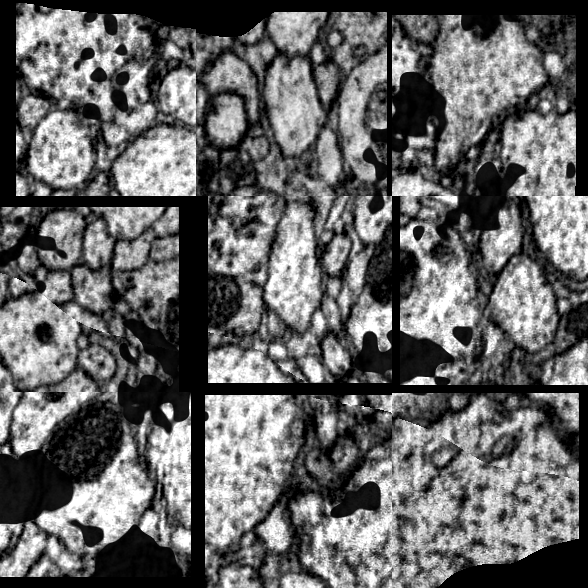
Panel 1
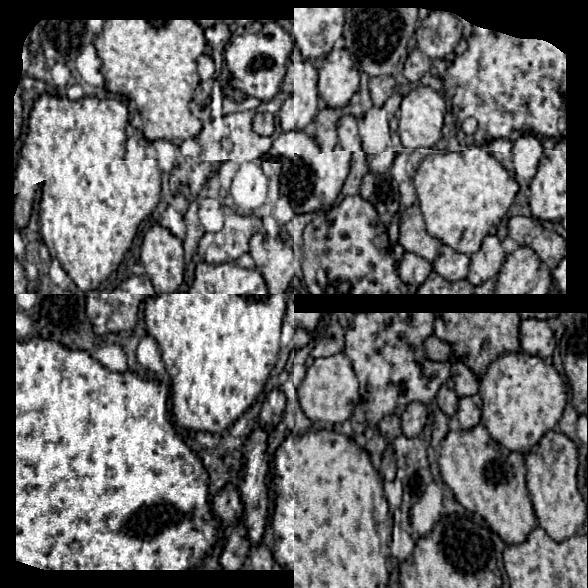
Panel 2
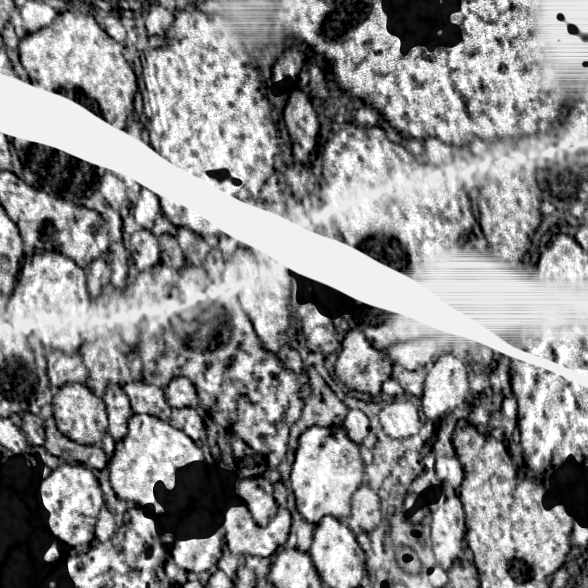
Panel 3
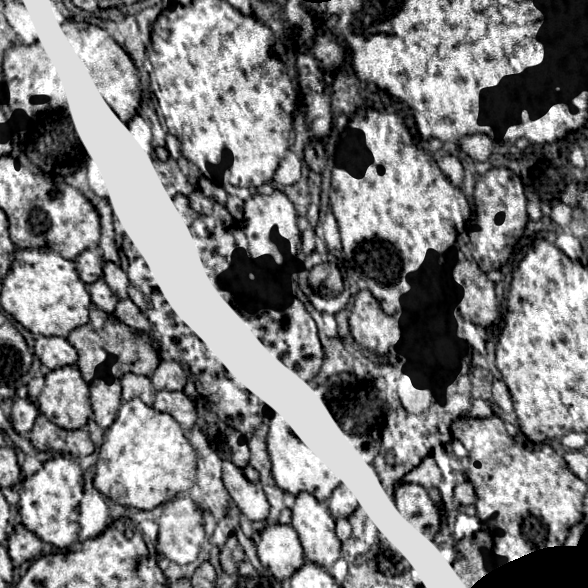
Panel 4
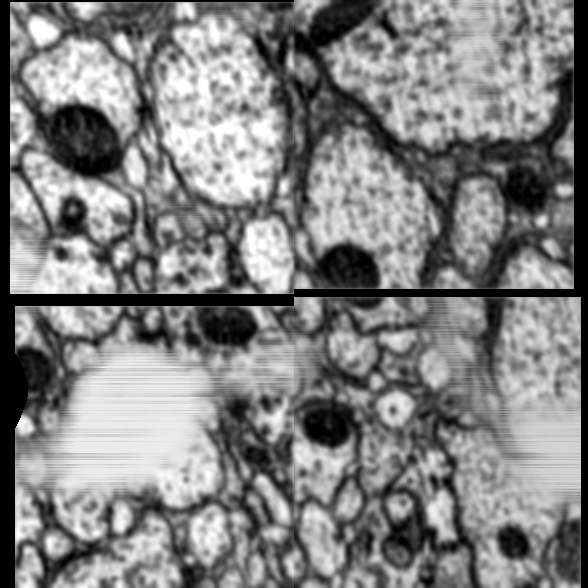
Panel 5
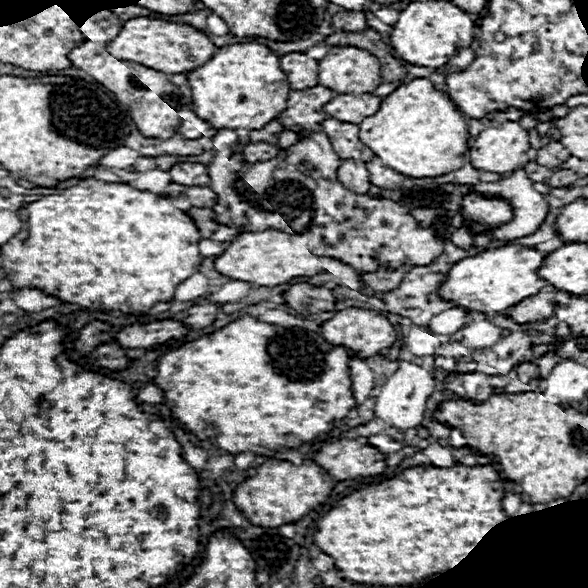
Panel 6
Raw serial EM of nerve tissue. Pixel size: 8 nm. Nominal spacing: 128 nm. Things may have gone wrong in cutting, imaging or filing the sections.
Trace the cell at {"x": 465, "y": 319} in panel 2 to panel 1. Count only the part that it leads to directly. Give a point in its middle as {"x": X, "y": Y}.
{"x": 93, "y": 288}

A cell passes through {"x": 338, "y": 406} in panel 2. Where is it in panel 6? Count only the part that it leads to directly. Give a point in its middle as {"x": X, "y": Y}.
{"x": 272, "y": 258}

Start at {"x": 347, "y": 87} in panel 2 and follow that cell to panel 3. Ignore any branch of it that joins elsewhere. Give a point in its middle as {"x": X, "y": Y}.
{"x": 296, "y": 582}

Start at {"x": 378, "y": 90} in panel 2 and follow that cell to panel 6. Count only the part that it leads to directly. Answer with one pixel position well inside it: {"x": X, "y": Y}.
{"x": 562, "y": 179}

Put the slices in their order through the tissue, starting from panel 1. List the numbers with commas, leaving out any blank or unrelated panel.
1, 6, 3, 5, 4, 2

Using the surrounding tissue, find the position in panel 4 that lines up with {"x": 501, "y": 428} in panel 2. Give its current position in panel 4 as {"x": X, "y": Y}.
{"x": 49, "y": 259}

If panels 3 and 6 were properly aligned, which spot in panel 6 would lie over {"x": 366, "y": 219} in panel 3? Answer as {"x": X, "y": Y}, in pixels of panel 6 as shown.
{"x": 248, "y": 350}

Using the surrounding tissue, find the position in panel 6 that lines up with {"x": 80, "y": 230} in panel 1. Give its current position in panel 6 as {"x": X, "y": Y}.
{"x": 365, "y": 87}

